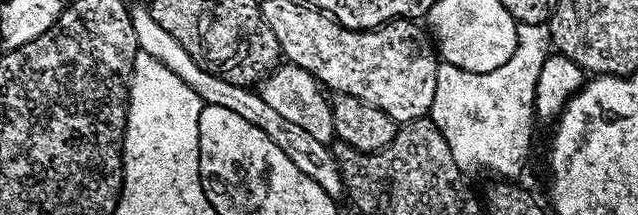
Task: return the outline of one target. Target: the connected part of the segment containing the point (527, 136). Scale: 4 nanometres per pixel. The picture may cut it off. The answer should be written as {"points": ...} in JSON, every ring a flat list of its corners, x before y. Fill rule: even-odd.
{"points":[[518,23,518,44,510,60,498,69,488,73,466,72,456,65,439,62,436,73,436,97,428,118,444,133,448,149,463,173,470,171,495,171,498,177,518,177,526,158,530,155,530,142,534,139,534,98,536,81,540,81,540,65,544,65,547,55,551,54,550,29,546,23]]}

